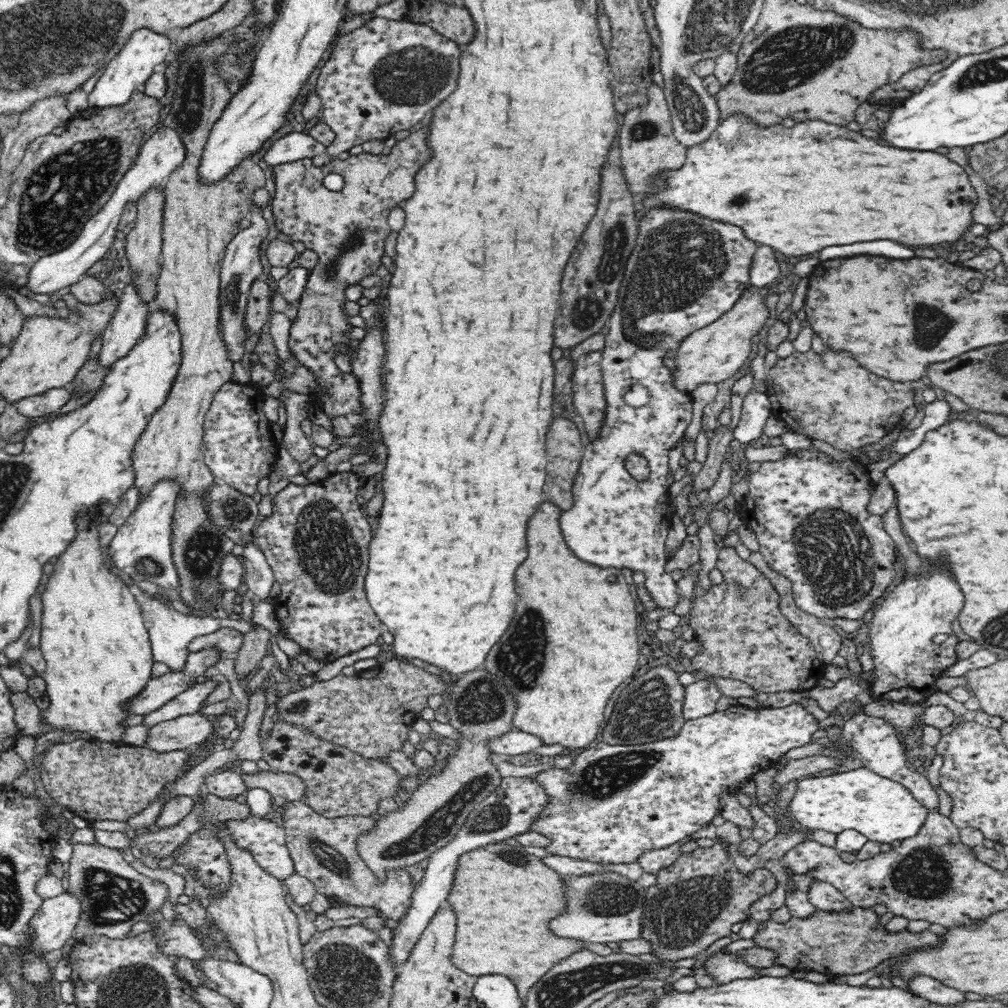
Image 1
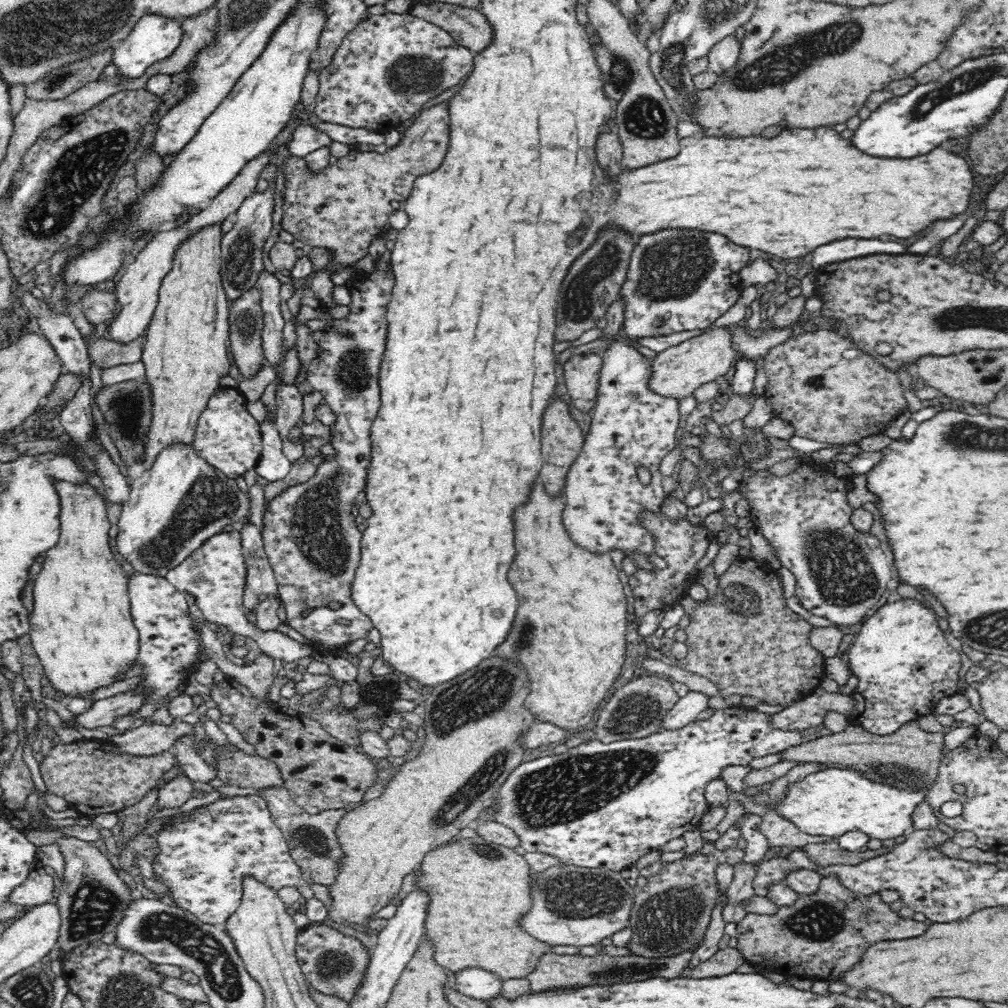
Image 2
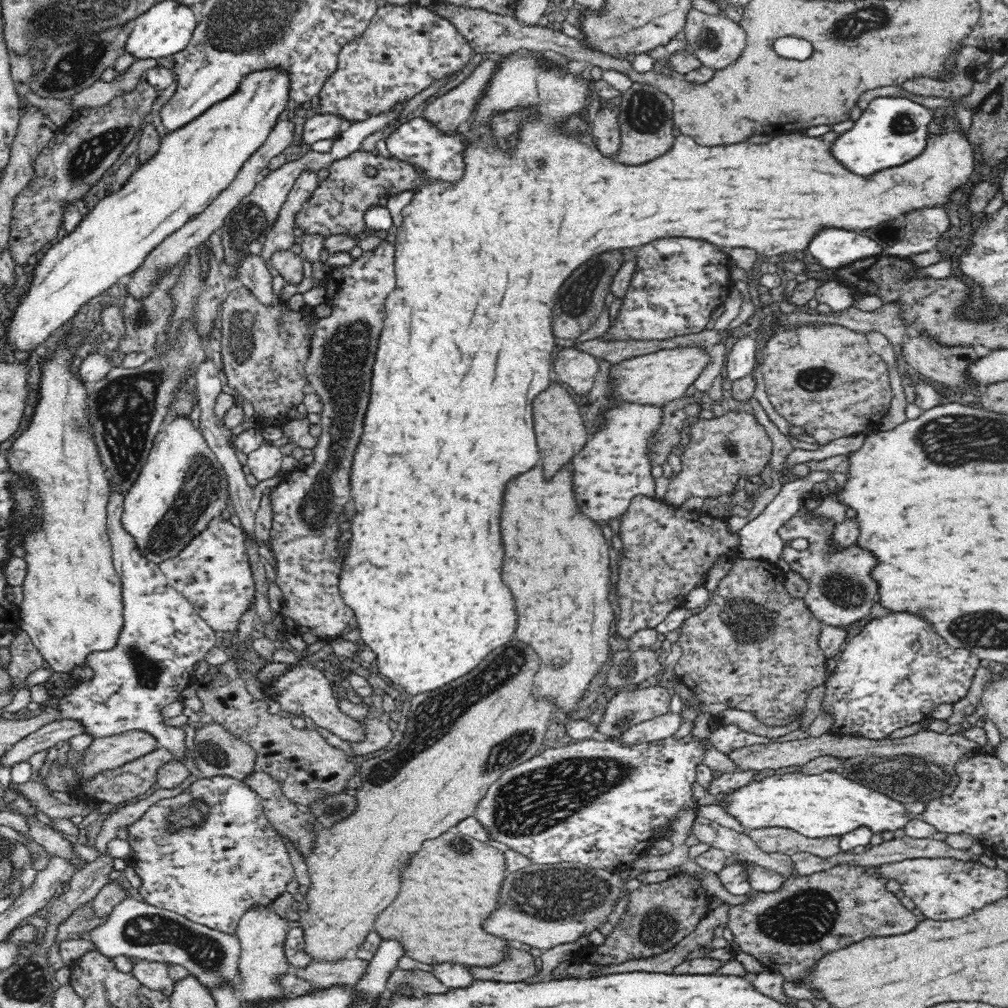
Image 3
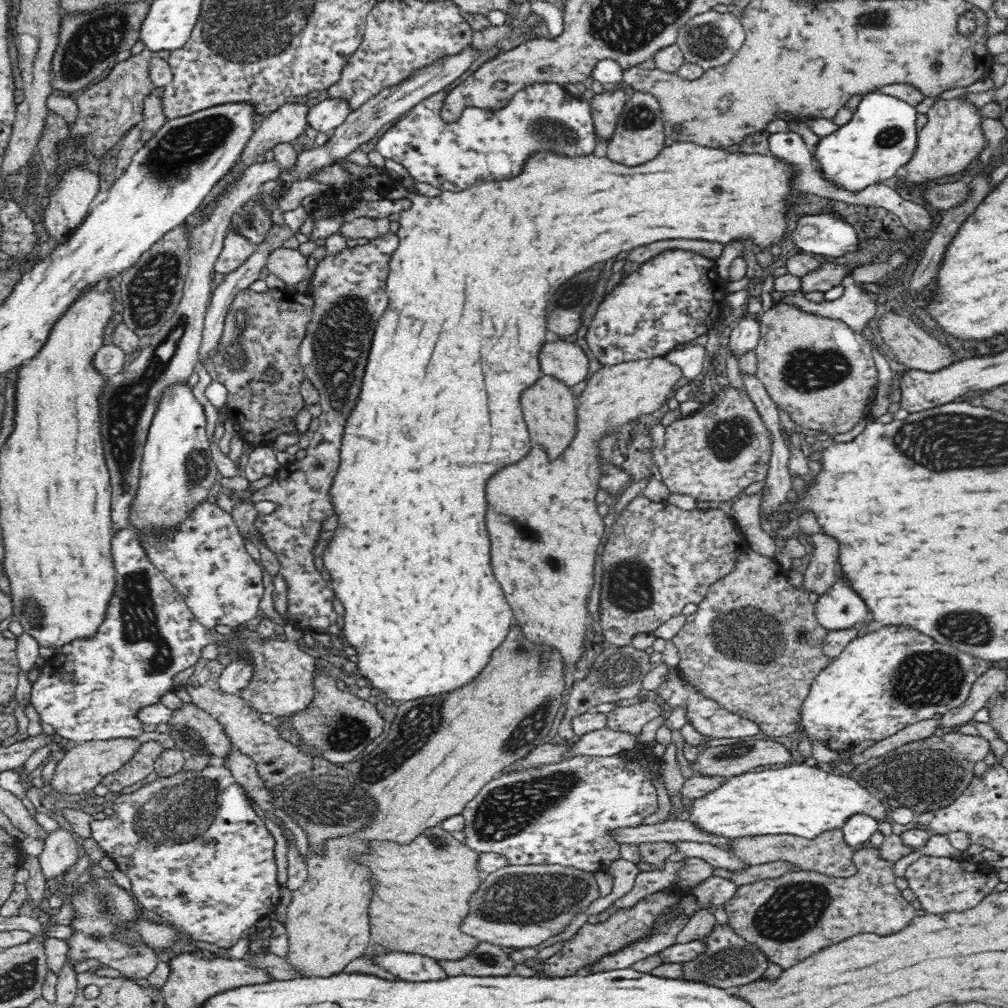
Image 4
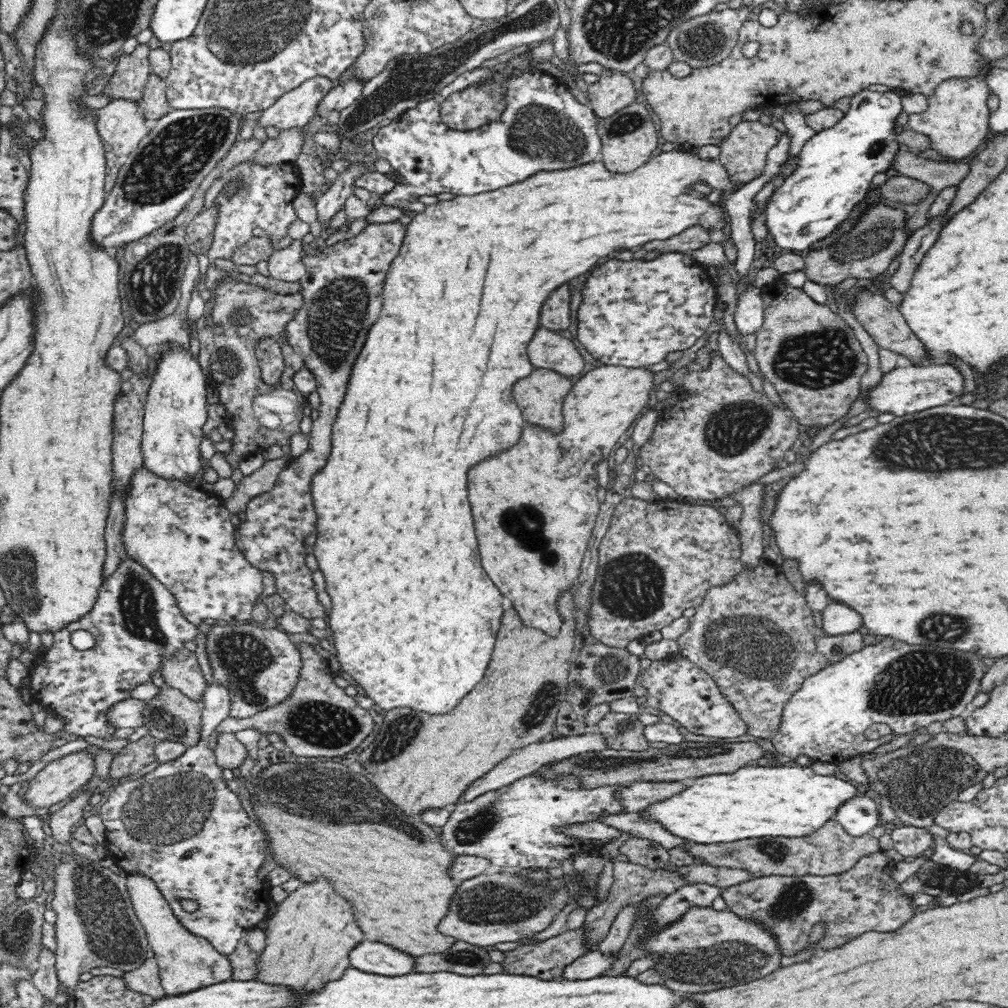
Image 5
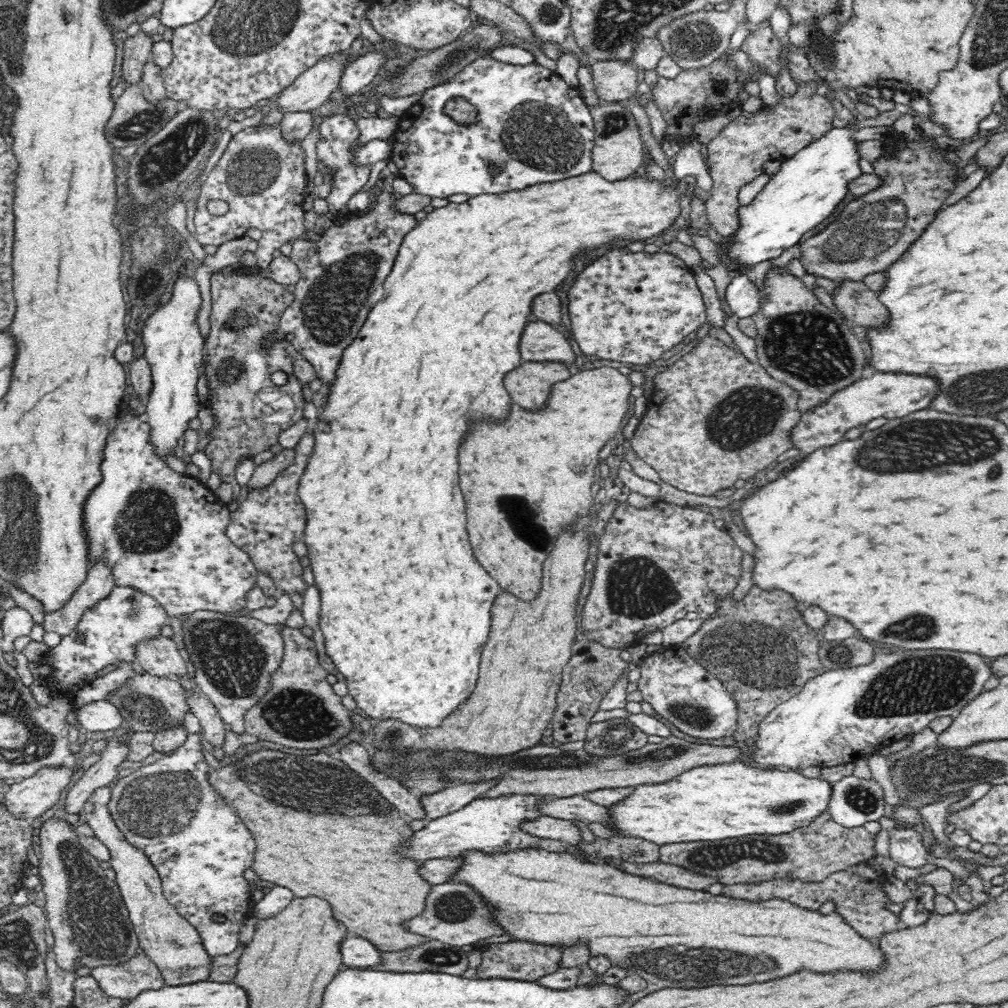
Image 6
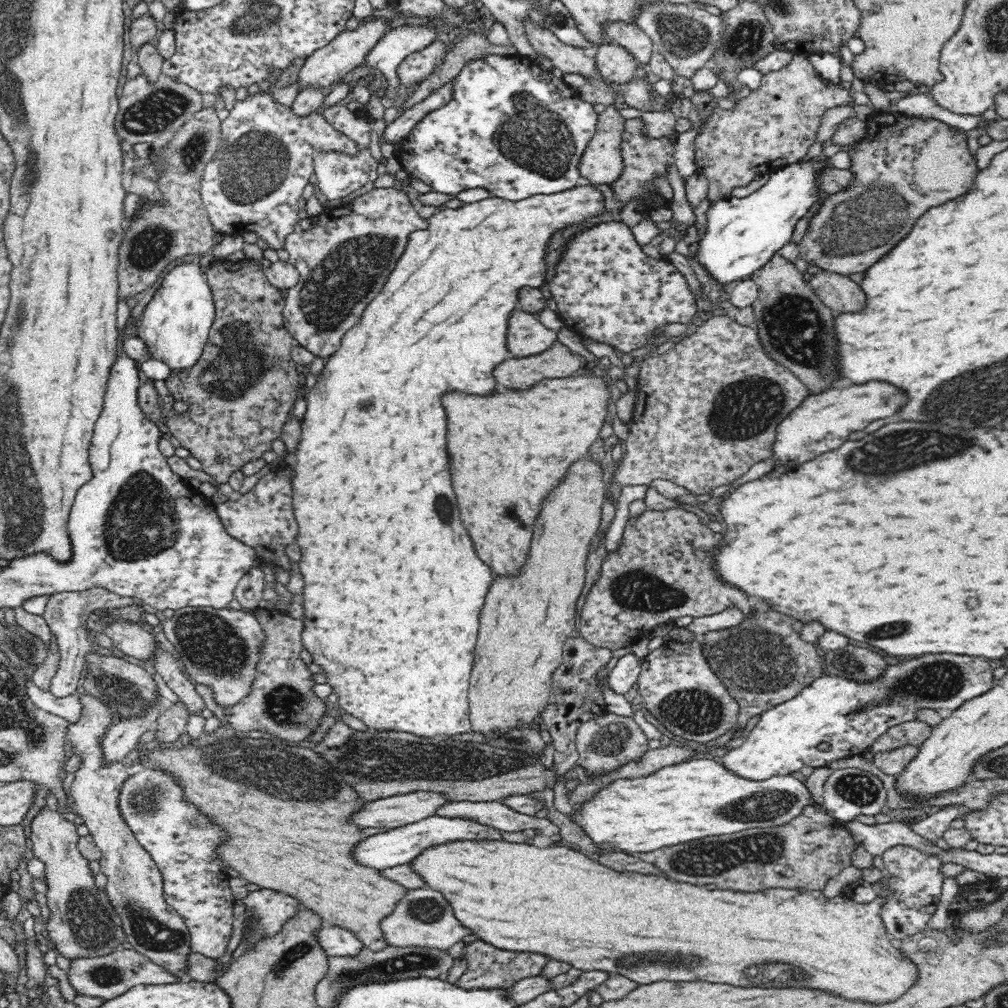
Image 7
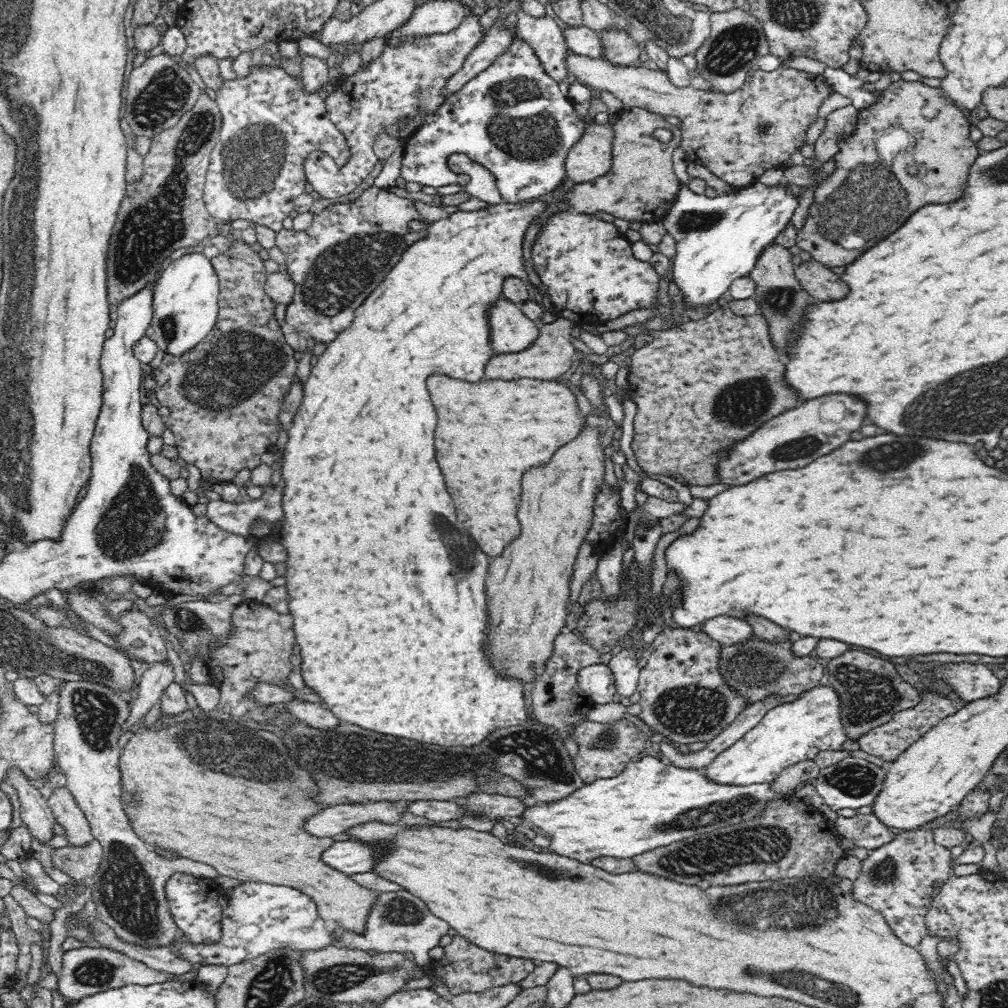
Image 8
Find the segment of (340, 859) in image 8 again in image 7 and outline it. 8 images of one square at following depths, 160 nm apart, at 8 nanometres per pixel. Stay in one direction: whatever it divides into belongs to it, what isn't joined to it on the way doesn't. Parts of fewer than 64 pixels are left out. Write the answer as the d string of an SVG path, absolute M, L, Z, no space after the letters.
M432 815L410 824L404 824L404 826L368 836L368 838L360 840L360 844L356 844L356 848L352 848L350 855L358 864L381 871L384 868L406 864L410 860L414 860L424 848L436 846L436 844L444 844L445 842L452 842L452 840L484 840L484 838L486 840L499 840L498 829L462 818L444 818Z

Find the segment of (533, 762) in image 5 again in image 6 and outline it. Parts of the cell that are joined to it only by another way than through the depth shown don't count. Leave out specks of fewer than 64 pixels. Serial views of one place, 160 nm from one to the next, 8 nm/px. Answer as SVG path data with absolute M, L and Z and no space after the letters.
M494 781L452 784L442 788L442 790L432 792L432 795L422 795L419 802L424 809L424 817L428 820L434 820L462 809L472 800L485 794L484 792L488 788L492 788L492 784L494 784Z

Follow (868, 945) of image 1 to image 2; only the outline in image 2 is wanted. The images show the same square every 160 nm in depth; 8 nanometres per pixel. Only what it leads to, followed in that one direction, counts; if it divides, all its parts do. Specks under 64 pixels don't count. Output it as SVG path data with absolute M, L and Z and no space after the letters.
M830 874L830 876L821 876L820 884L818 888L810 894L802 894L798 892L796 900L792 900L792 904L782 904L776 908L776 911L773 914L756 914L746 913L746 916L743 916L740 922L736 922L736 939L738 941L737 946L735 947L738 950L738 953L742 954L742 957L745 958L746 962L750 964L755 964L762 966L767 971L778 972L778 974L784 974L785 977L804 977L804 978L822 978L827 979L828 981L834 981L837 979L840 972L852 968L856 962L859 960L859 955L864 954L872 944L876 942L881 942L880 940L902 940L906 938L912 938L912 936L920 936L924 934L928 926L924 921L916 921L913 918L906 918L900 916L899 911L893 910L888 903L882 901L878 892L872 892L872 894L867 895L858 895L857 892L849 890L841 882L840 879L835 874Z

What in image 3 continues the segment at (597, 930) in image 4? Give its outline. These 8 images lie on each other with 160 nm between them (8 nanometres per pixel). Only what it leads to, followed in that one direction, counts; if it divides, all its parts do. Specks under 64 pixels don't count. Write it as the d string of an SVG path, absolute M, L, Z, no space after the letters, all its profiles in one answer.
M676 874L660 883L640 885L628 894L622 918L600 945L588 944L576 952L574 962L617 965L627 960L643 959L662 954L680 943L708 914L709 896L698 880L686 874Z

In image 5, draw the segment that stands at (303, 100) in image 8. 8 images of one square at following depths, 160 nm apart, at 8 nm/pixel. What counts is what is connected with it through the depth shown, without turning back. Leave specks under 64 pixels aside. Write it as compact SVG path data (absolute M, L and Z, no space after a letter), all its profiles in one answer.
M250 158L232 166L223 173L223 178L226 184L212 206L212 210L217 210L217 220L207 253L209 261L230 259L235 249L253 237L256 227L265 230L265 236L276 249L277 243L286 238L288 227L299 220L292 206L302 190L300 173L295 163L260 164L255 162L255 158Z

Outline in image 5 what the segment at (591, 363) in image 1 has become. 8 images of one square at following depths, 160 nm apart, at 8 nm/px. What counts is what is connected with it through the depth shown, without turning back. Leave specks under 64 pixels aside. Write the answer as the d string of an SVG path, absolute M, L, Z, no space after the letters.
M548 328L536 330L528 344L528 358L538 368L554 370L575 378L584 368L584 359L572 341Z

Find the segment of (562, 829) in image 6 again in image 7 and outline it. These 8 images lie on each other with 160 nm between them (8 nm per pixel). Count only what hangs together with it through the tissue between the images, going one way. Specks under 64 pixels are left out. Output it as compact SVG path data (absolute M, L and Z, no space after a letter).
M449 801L436 808L436 814L444 818L462 818L476 821L482 825L494 827L506 832L518 832L526 828L534 828L537 834L546 834L554 839L558 837L560 829L550 819L516 812L500 801L471 802Z

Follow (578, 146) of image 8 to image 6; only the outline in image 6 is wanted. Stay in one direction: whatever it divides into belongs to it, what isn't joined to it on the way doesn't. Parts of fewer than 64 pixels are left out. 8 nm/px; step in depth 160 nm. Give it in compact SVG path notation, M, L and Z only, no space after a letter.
M601 103L598 106L589 107L595 124L594 148L592 148L592 170L608 182L624 180L642 165L644 151L642 151L642 139L636 119L625 107L617 103Z

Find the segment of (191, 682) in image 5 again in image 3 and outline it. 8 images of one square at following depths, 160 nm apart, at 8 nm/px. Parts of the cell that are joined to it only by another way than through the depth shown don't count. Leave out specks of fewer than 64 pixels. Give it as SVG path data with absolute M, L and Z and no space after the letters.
M228 659L219 666L210 665L204 677L193 679L191 686L197 688L204 713L224 726L238 741L252 747L256 768L276 780L292 803L305 808L328 792L342 792L348 786L348 778L357 774L355 764L348 760L344 751L330 746L318 731L296 730L290 723L291 716L269 714L269 704L256 700L246 690L236 660Z

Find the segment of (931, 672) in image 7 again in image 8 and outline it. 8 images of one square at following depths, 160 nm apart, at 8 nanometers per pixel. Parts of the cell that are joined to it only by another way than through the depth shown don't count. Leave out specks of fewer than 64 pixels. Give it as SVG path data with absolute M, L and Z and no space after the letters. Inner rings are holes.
M943 664L934 669L934 676L944 680L967 704L995 697L1002 687L995 674L982 664ZM814 687L802 698L772 708L755 728L705 766L703 775L712 783L728 786L770 783L788 766L813 760L822 750L843 750L848 738L840 724L840 710L840 700L832 687Z

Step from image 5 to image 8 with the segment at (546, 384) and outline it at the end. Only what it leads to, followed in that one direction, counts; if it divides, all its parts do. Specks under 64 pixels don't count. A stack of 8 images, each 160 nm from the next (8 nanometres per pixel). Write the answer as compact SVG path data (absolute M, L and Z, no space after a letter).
M558 316L552 324L546 324L538 327L538 336L536 340L532 340L532 344L528 344L528 348L520 350L520 352L512 353L495 353L486 363L484 377L486 379L500 380L518 380L532 379L534 380L554 380L567 372L572 364L572 359L577 355L576 348L570 343L572 338L570 335L574 328L580 327L572 320Z

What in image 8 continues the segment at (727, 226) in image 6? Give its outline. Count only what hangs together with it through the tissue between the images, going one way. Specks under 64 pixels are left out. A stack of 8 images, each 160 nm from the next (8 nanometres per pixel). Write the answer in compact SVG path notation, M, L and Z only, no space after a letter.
M570 51L566 57L569 73L573 78L583 80L584 84L599 90L607 90L617 96L626 106L639 106L656 114L676 116L680 119L681 141L679 147L684 151L688 162L696 162L710 170L716 178L724 180L732 188L754 185L763 172L780 167L793 152L804 145L804 135L810 122L818 117L818 106L833 90L823 76L800 71L794 68L781 68L770 72L758 69L750 81L738 90L725 93L714 88L696 89L691 85L678 87L670 81L668 73L655 67L634 67L615 64L608 59L592 59Z

